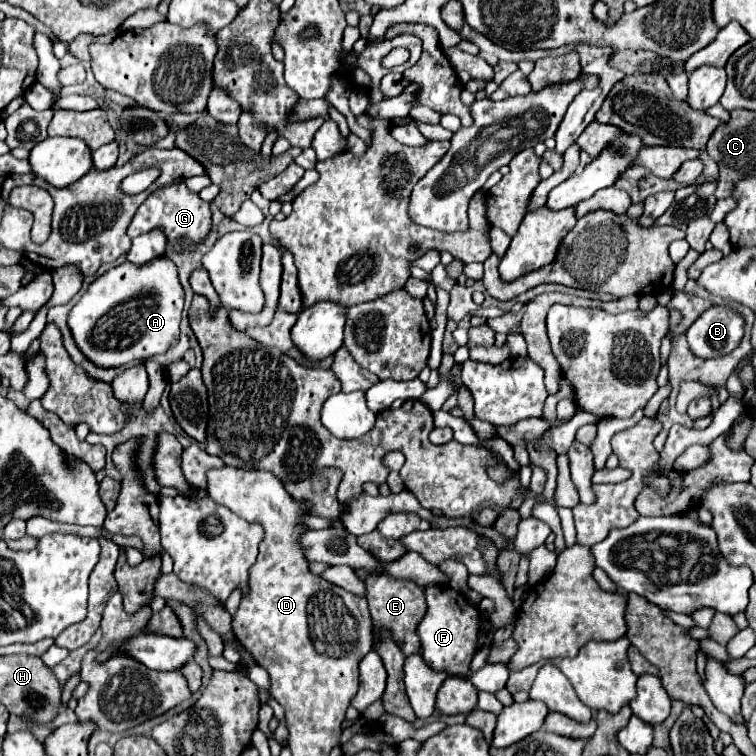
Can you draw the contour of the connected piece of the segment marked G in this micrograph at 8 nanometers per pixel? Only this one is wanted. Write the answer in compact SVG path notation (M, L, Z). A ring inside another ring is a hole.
M176 181L172 185L166 185L164 189L154 191L138 209L136 217L132 219L130 227L128 227L128 237L138 237L144 233L150 233L154 229L162 229L166 235L168 243L174 243L174 249L178 249L178 243L182 239L188 239L190 245L198 245L202 243L208 233L212 231L212 211L210 211L210 203L202 201L196 193L192 193L186 187L186 181Z

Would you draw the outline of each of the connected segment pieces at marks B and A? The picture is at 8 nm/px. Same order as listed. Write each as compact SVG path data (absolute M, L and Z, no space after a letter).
M712 305L686 331L694 355L702 359L722 357L734 351L744 337L744 319L726 305Z
M160 257L160 261L150 261L148 265L124 261L92 281L70 311L67 323L84 357L96 367L110 369L160 355L172 347L180 335L182 305L184 289L170 259Z

